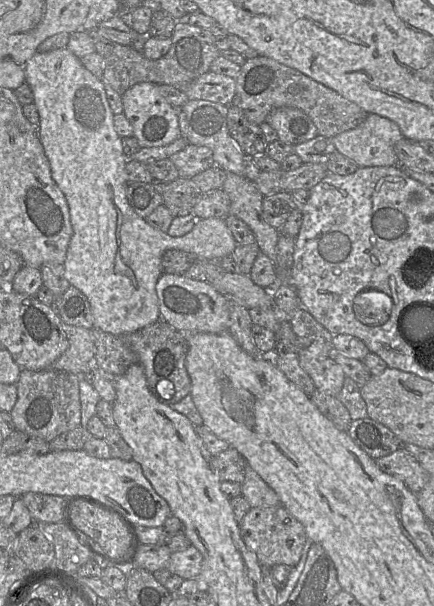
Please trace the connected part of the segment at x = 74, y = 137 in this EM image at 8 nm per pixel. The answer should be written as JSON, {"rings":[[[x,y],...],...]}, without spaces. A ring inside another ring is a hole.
{"rings":[[[67,47],[45,53],[36,52],[24,65],[24,70],[25,81],[32,89],[34,103],[40,115],[39,139],[50,163],[52,178],[63,192],[69,207],[73,233],[68,245],[66,259],[64,261],[65,278],[71,286],[74,286],[86,296],[90,305],[94,328],[113,335],[122,335],[134,332],[157,322],[161,316],[156,294],[156,283],[163,273],[161,265],[163,254],[168,250],[176,249],[194,255],[197,261],[219,262],[223,257],[230,255],[237,246],[237,243],[226,224],[225,218],[197,219],[193,229],[181,237],[169,236],[166,232],[162,232],[150,226],[146,222],[145,218],[140,217],[131,208],[126,198],[125,164],[127,158],[123,153],[122,137],[117,134],[114,127],[114,113],[109,106],[102,80],[86,69],[81,63],[80,58],[75,56]]]}

